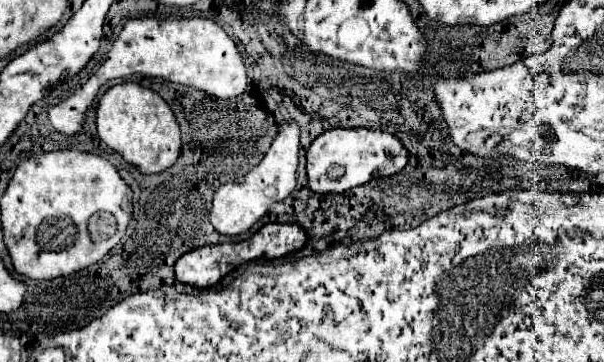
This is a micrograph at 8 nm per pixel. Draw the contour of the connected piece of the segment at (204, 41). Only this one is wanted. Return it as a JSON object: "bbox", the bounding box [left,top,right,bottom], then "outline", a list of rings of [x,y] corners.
{"bbox":[50,18,246,136],"outline":[[[134,18],[128,20],[118,40],[114,42],[108,60],[98,68],[98,72],[72,96],[64,98],[60,104],[50,106],[52,126],[74,136],[84,126],[84,116],[94,104],[98,90],[104,82],[114,78],[128,78],[132,74],[142,74],[148,78],[164,78],[176,84],[192,86],[216,98],[236,98],[246,90],[246,68],[234,40],[212,20],[204,18],[182,18],[182,20],[156,20],[156,18]]]}

